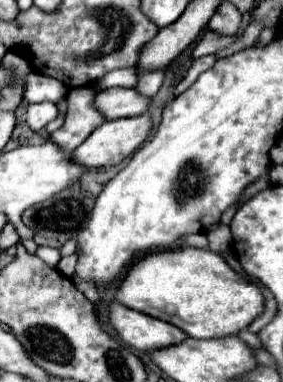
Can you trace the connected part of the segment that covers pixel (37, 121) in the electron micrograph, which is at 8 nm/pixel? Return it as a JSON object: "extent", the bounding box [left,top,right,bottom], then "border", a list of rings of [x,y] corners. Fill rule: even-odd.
{"extent":[28,103,58,131],"border":[[[36,103],[28,107],[28,125],[32,131],[44,129],[58,115],[58,107],[54,103]]]}

